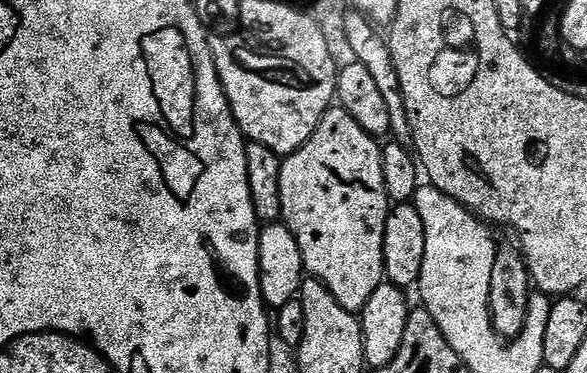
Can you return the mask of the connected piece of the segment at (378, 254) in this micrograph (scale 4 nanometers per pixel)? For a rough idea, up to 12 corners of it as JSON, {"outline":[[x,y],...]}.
{"outline":[[341,107],[282,162],[302,268],[361,314],[384,284],[382,145]]}

